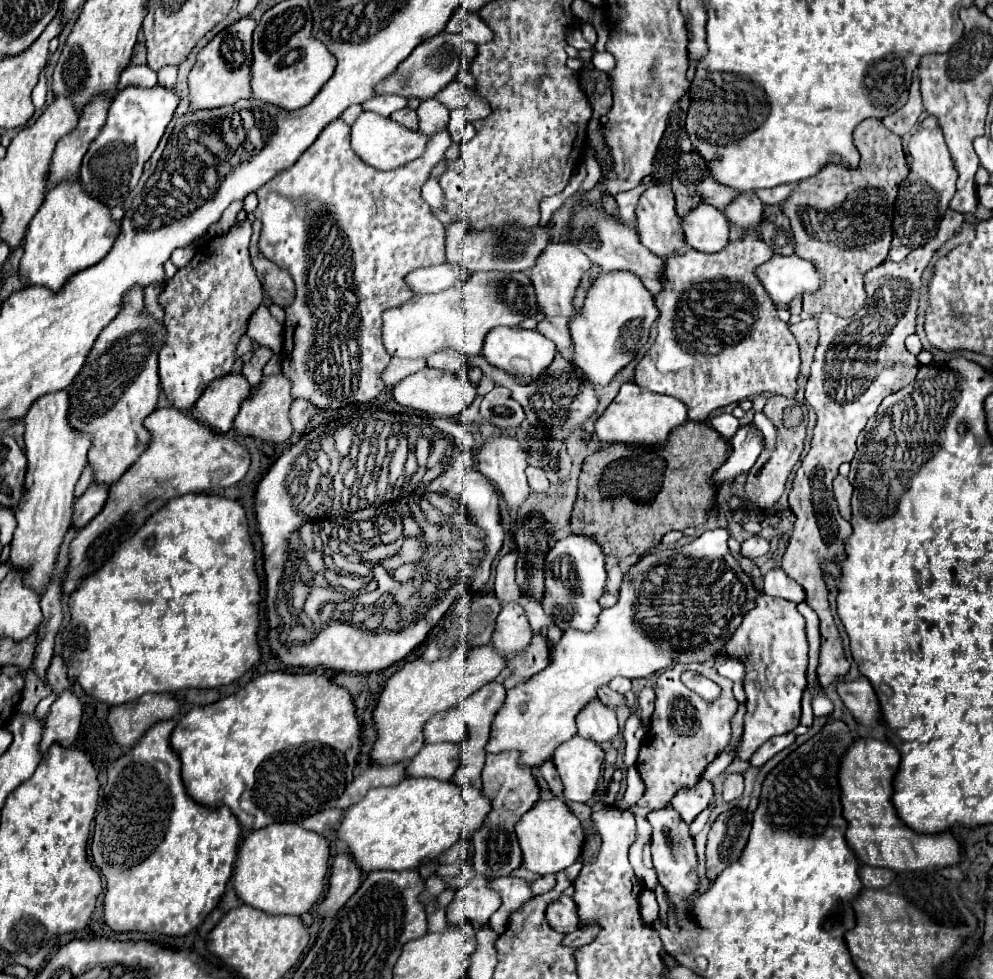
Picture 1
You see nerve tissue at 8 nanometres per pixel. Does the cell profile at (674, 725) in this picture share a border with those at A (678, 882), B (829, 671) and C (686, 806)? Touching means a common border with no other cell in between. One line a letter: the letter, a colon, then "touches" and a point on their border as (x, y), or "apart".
A: touches (659, 808)
B: apart
C: touches (682, 789)

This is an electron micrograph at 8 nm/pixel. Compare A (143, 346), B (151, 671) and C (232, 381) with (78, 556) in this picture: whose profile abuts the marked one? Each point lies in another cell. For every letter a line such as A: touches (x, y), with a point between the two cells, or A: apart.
A: touches (141, 452)
B: touches (135, 533)
C: touches (208, 427)

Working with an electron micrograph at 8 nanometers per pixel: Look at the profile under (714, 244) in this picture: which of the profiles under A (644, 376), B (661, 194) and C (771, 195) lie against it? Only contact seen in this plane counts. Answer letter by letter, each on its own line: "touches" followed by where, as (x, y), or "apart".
A: touches (709, 252)
B: touches (683, 234)
C: apart

